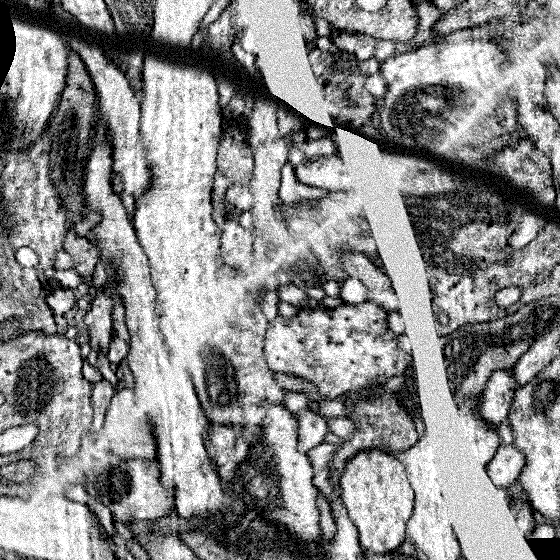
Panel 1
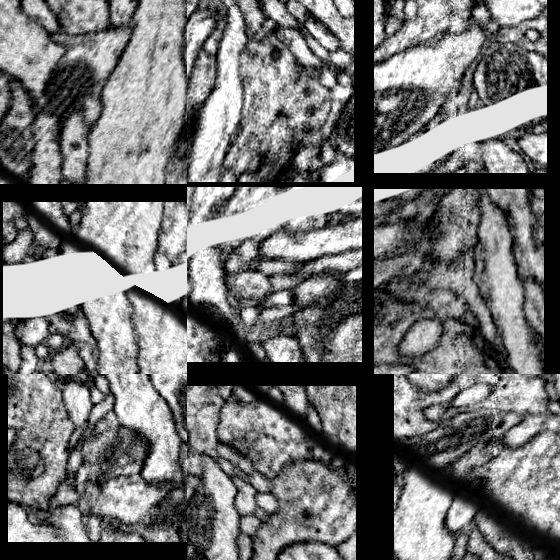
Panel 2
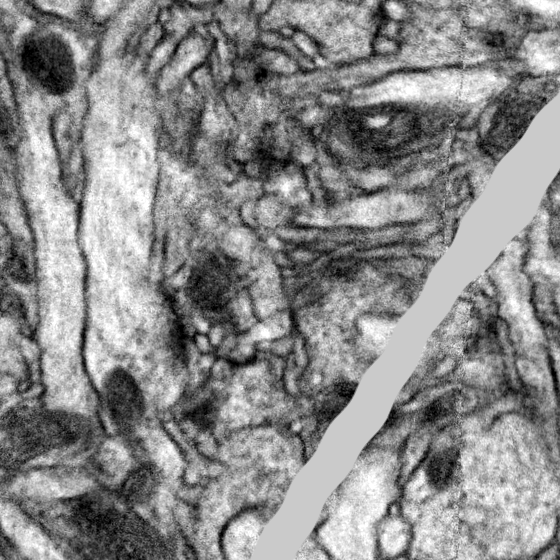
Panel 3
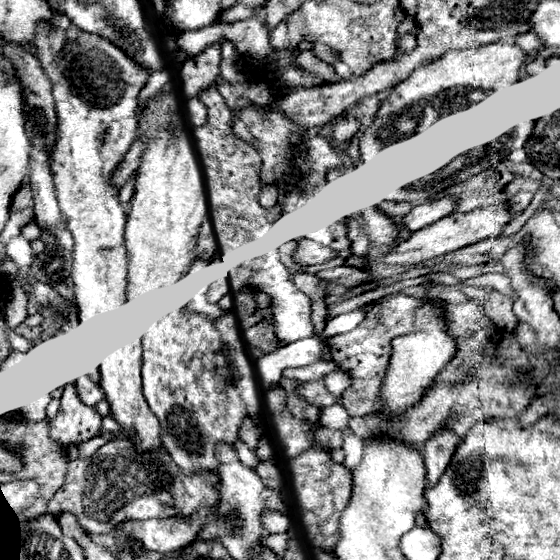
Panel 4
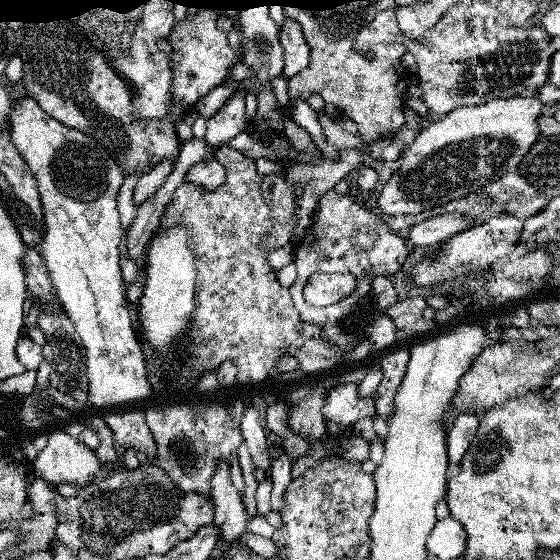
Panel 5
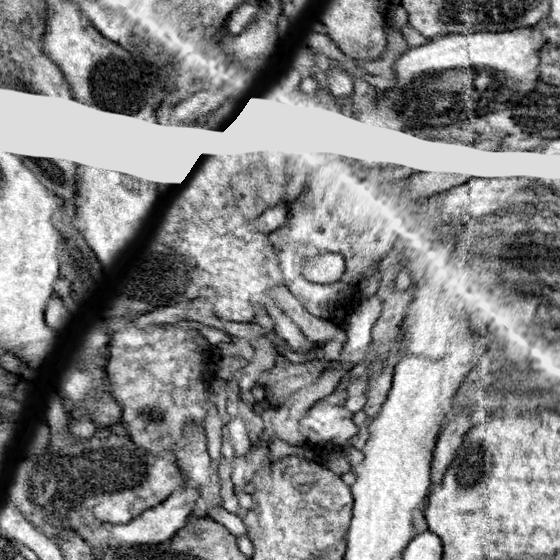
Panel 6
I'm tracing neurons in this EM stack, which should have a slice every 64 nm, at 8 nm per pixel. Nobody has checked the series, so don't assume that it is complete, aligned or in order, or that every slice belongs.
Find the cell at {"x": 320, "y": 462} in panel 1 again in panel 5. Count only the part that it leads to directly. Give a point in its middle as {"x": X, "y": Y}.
{"x": 261, "y": 546}

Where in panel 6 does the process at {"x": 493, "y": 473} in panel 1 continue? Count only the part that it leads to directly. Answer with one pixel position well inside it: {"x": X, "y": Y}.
{"x": 425, "y": 552}

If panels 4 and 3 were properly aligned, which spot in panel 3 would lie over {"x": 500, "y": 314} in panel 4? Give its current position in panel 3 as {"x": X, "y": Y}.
{"x": 486, "y": 315}

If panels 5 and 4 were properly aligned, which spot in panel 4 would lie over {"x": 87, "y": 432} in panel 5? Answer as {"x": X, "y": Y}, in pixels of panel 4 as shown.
{"x": 94, "y": 401}

